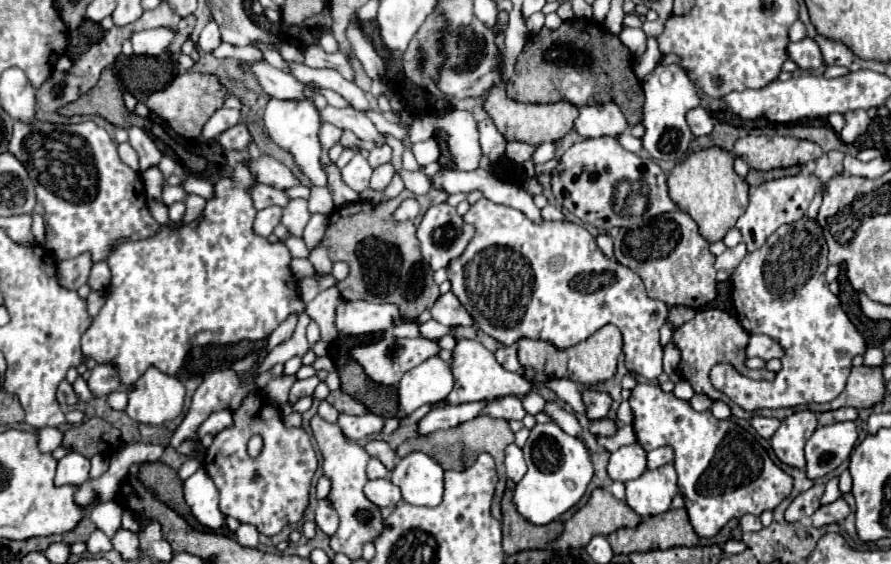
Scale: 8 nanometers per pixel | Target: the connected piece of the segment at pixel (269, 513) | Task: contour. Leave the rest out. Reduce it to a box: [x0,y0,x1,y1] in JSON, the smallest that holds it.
[204,393,316,535]

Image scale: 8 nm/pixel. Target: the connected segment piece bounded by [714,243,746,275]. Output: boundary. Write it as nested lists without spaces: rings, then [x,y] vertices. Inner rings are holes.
[[[738,243],[736,247],[732,247],[732,249],[726,249],[718,259],[716,259],[716,269],[718,271],[726,271],[728,275],[732,275],[734,273],[734,269],[738,267],[738,263],[744,259],[744,255],[746,255],[746,245],[744,243]]]

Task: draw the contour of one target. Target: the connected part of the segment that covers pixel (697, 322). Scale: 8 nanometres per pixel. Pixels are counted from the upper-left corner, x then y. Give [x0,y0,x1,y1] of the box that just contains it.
[672,309,776,409]

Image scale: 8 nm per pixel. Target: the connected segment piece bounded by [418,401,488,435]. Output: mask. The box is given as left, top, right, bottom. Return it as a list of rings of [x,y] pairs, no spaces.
[[[476,401],[476,403],[462,403],[456,407],[436,407],[432,409],[420,423],[418,423],[418,433],[428,435],[438,429],[452,429],[464,421],[470,421],[482,413],[482,407],[486,407],[488,401]]]

